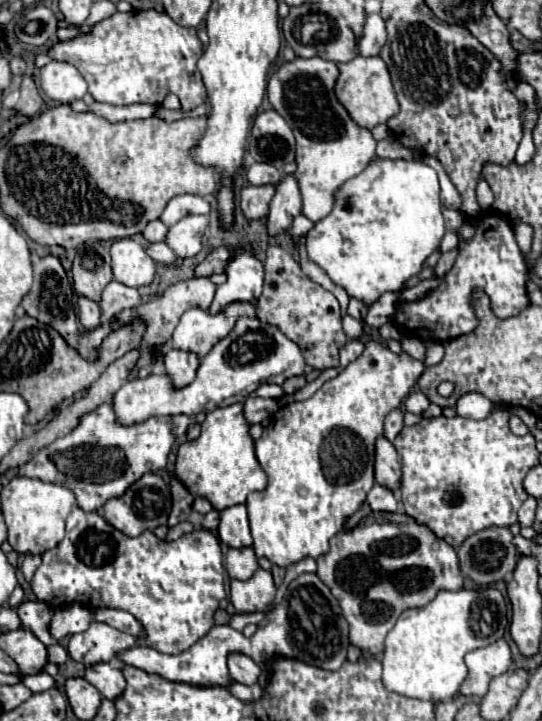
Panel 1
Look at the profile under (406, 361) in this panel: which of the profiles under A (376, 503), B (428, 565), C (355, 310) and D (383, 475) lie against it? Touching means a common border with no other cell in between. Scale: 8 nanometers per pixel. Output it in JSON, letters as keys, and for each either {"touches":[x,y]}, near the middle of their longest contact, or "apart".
{"A":{"touches":[368,492]},"B":{"touches":[329,544]},"C":"apart","D":{"touches":[374,457]}}

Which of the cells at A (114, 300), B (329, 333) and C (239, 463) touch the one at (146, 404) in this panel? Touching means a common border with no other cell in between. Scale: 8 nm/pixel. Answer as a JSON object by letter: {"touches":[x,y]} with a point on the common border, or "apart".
{"A":"apart","B":{"touches":[287,336]},"C":{"touches":[224,406]}}

